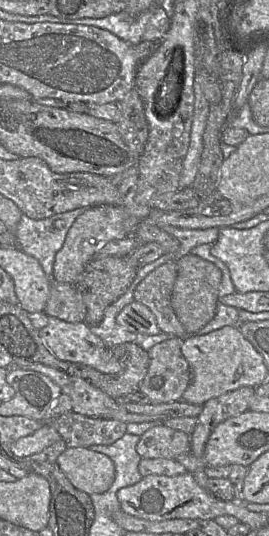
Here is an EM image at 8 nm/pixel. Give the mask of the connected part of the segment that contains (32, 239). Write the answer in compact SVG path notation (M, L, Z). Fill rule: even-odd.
M91 207L76 208L45 219L35 220L22 214L16 230L16 246L36 258L45 274L52 277L56 253L62 248L66 235L78 216ZM62 219L64 226L55 229L53 222Z

